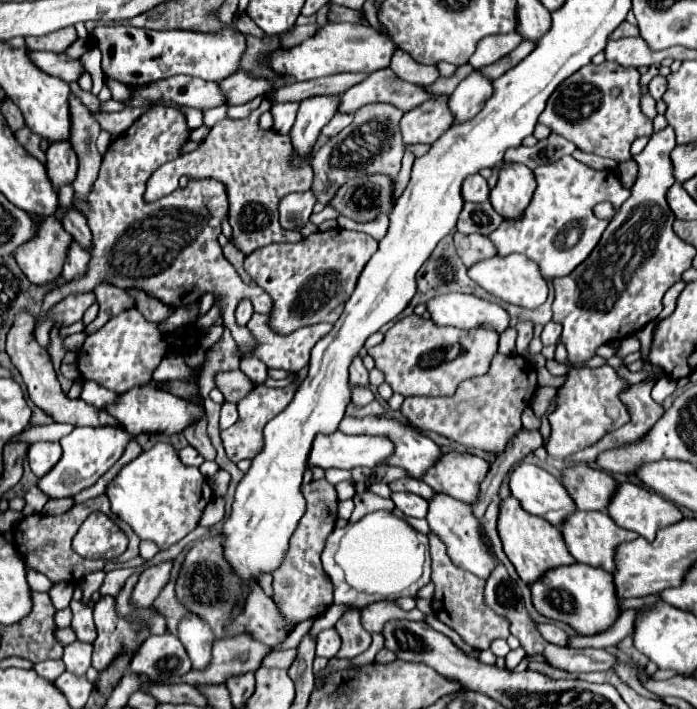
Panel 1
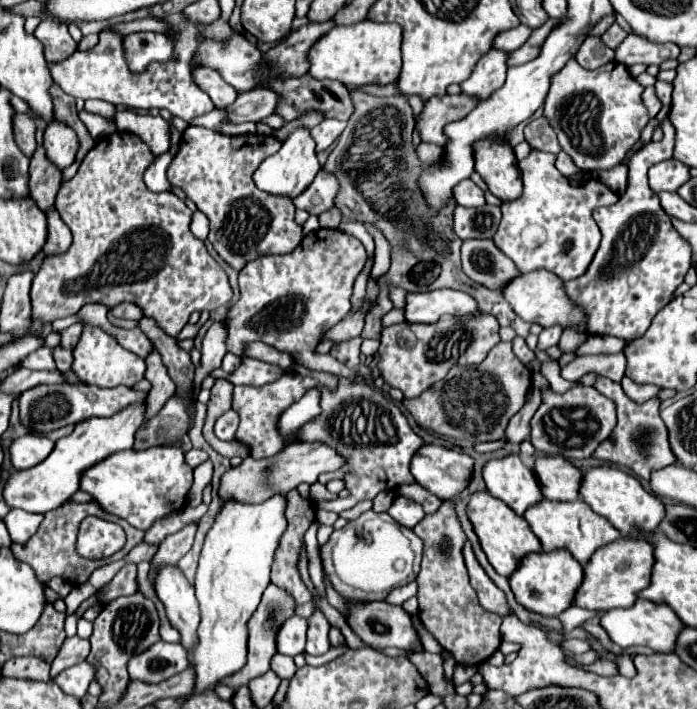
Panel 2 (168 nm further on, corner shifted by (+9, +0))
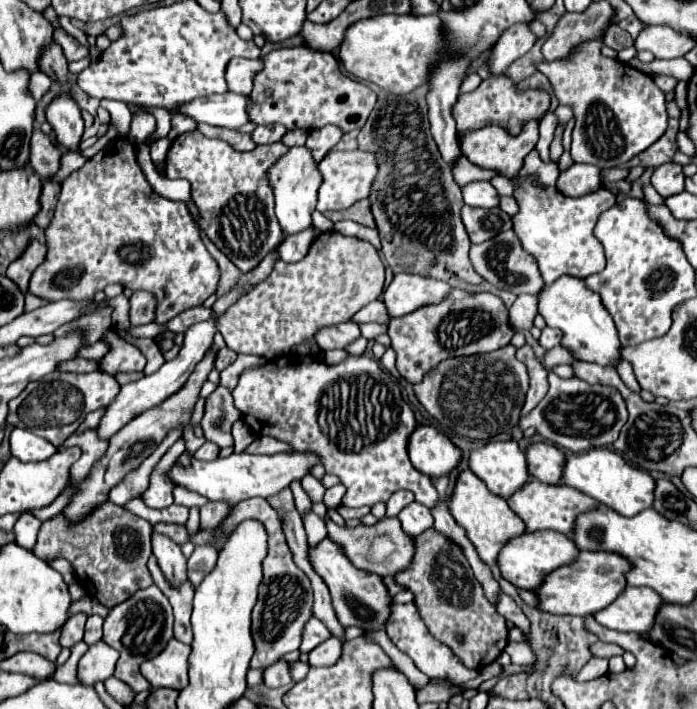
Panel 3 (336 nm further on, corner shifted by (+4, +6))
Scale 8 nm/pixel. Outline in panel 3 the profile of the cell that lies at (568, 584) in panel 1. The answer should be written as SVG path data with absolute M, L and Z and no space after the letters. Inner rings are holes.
M535 531L535 533L523 533L519 537L509 539L509 543L499 551L497 565L501 575L511 581L515 587L535 591L539 583L557 567L571 563L577 557L577 547L571 541L571 537L557 533L557 531Z

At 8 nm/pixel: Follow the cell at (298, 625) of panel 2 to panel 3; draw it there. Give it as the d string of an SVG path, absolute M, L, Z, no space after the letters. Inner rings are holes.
M313 617L313 619L309 619L309 623L303 629L303 641L301 641L299 651L309 653L309 651L313 651L313 647L317 647L319 643L327 641L329 637L331 637L331 631L319 619Z

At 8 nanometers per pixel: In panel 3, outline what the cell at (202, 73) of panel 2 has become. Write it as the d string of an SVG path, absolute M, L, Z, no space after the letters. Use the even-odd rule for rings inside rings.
M231 59L225 71L225 79L229 85L229 91L239 95L249 95L253 89L255 75L263 69L263 61L251 61L251 59Z

